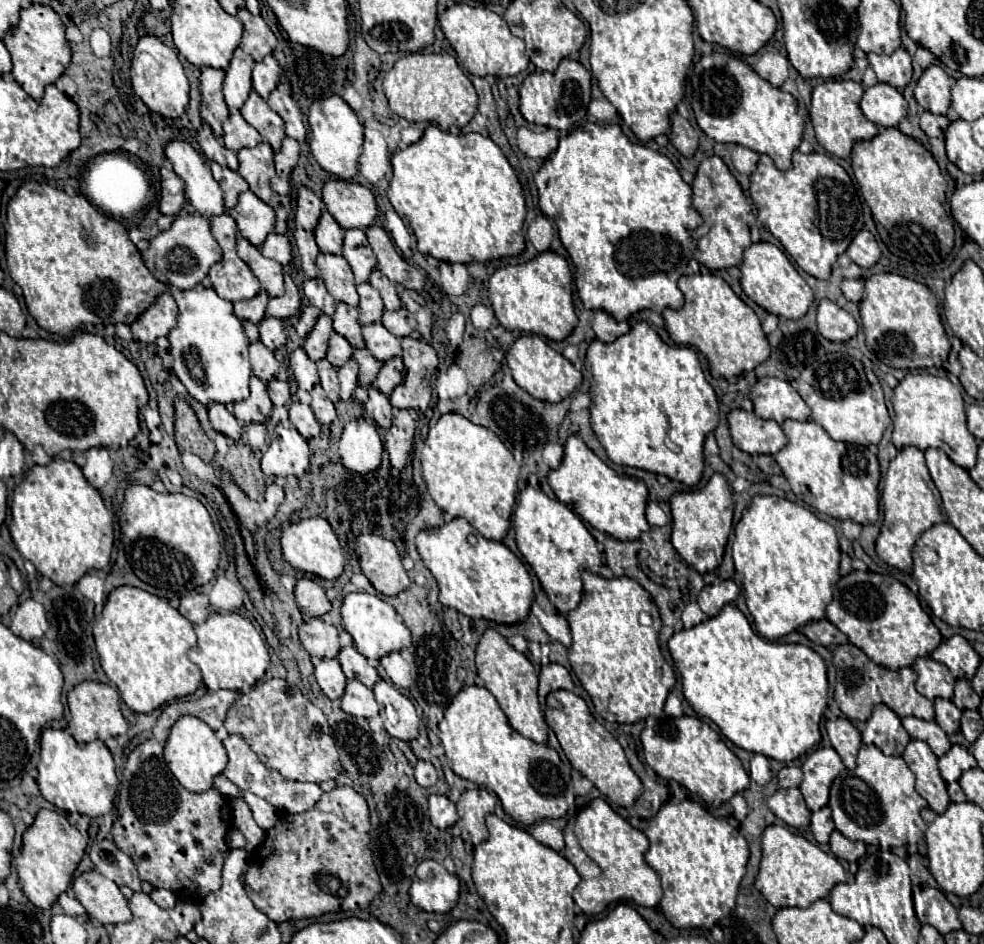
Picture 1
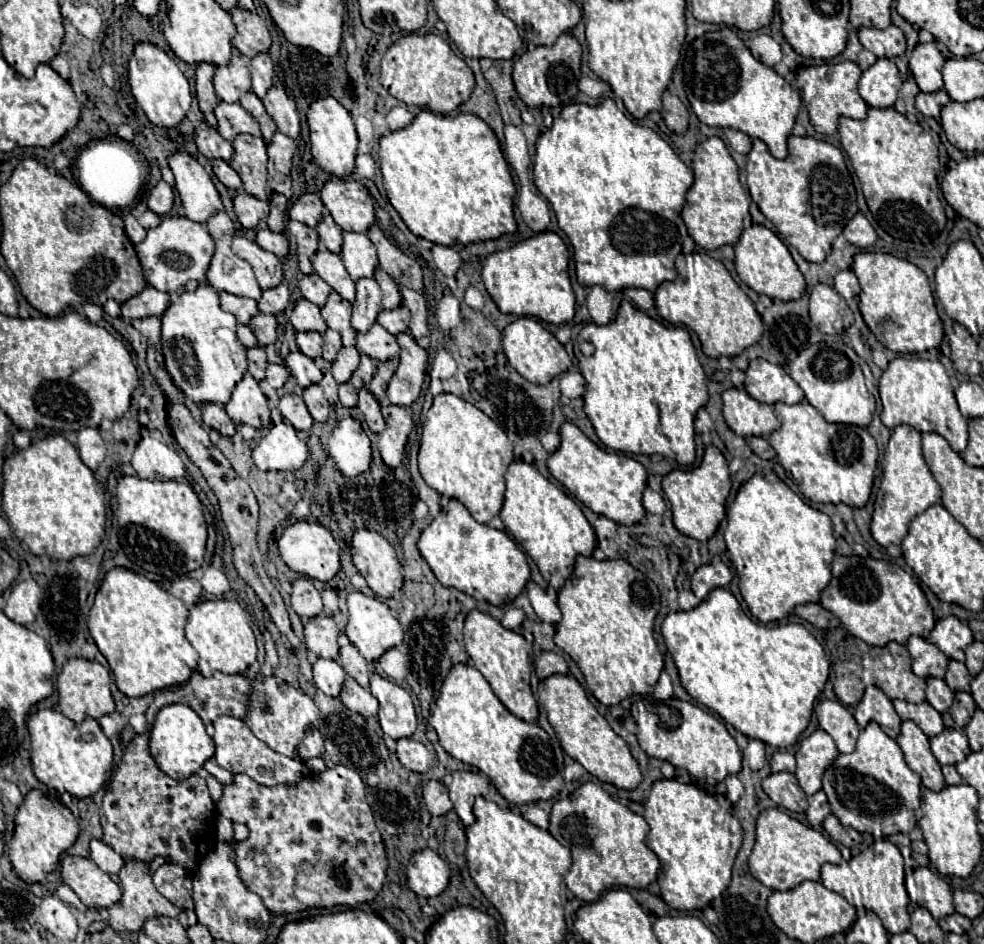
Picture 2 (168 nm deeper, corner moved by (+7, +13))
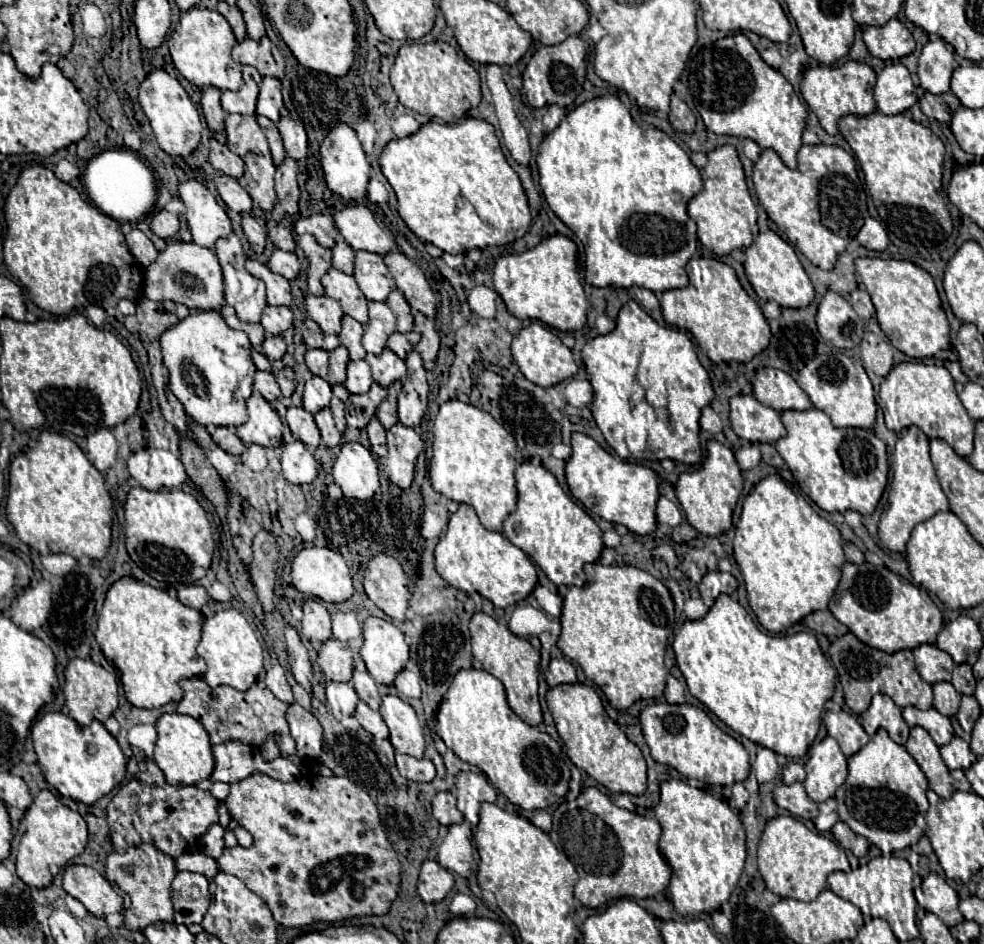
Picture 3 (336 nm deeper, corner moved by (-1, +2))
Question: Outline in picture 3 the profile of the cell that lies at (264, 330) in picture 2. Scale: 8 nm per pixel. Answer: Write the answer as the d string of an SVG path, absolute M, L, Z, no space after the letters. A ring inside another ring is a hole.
M268 335L264 339L264 343L260 345L260 353L266 355L270 361L282 359L282 355L286 353L286 343L284 343L282 335Z

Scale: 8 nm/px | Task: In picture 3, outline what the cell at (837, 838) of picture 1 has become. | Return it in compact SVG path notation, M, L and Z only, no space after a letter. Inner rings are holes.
M838 821L834 827L832 827L832 835L834 839L848 851L852 851L856 857L864 857L868 853L868 841L862 837L862 835L856 835L846 823Z

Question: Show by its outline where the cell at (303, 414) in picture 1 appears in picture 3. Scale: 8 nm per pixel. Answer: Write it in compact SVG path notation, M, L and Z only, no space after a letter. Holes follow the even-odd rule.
M288 407L286 421L292 429L292 437L302 441L308 447L318 447L320 445L320 431L314 423L312 413L308 413L302 407Z

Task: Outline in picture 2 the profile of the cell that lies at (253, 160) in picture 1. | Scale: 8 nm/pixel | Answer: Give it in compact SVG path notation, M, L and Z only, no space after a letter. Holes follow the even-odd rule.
M240 134L232 140L234 156L230 166L238 172L244 184L244 192L256 196L258 200L270 198L270 188L267 180L267 145L260 136Z

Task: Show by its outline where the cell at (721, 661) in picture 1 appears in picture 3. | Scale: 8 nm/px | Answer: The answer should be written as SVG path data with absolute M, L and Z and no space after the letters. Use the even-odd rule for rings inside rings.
M720 595L720 597L716 599L714 607L706 613L704 619L686 621L686 623L680 627L680 631L676 633L676 647L674 647L674 643L672 643L672 649L674 649L674 653L676 653L676 663L678 663L682 675L684 675L684 679L686 679L686 683L688 683L690 693L692 693L700 703L704 703L704 705L706 705L720 721L724 721L730 729L734 729L736 733L740 733L740 735L744 735L746 739L754 741L756 745L762 745L762 747L772 749L774 753L780 753L780 755L786 755L786 757L802 757L802 755L806 755L808 747L812 745L812 741L814 741L816 735L818 735L818 729L820 729L820 723L822 723L822 709L824 709L824 703L826 703L828 699L832 699L832 695L834 695L834 683L836 683L836 669L834 669L834 667L828 663L828 659L824 657L824 653L822 653L822 649L820 649L820 645L818 645L814 633L802 631L802 633L784 635L784 637L770 637L770 635L762 633L762 631L756 627L756 623L752 621L752 617L746 613L746 609L744 609L738 601L734 601L734 599L728 597L728 595Z

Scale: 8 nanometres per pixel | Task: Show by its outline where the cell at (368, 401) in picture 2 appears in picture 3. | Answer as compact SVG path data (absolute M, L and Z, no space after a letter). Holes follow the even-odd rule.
M376 417L370 419L368 423L368 435L370 435L370 447L372 451L378 455L378 457L384 457L386 455L386 429L380 425L380 421Z

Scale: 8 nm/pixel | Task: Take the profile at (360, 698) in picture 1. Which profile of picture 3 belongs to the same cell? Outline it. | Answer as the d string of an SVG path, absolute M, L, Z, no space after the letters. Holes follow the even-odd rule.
M360 701L360 703L356 705L356 713L354 713L354 715L356 715L356 719L360 721L360 725L362 725L368 733L372 733L376 739L386 739L386 737L388 737L388 727L386 727L382 715L380 715L378 711L370 709L364 701Z

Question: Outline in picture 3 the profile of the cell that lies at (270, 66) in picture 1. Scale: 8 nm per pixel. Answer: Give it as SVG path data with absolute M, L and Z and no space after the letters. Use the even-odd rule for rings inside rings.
M264 77L260 83L256 113L264 115L276 123L276 119L280 117L280 109L282 109L282 93L280 91L282 91L282 85L276 77Z

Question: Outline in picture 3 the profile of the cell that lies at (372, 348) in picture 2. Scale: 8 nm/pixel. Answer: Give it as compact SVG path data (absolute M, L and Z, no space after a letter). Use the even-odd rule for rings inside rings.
M388 347L380 355L368 353L366 361L372 367L374 381L380 383L382 387L388 387L390 383L394 383L398 379L404 379L404 375L406 375L406 363L404 363L404 359L400 359Z

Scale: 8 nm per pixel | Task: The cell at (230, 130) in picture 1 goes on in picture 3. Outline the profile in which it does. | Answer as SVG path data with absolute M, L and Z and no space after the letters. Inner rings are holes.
M226 115L226 135L228 147L236 155L246 155L248 151L256 151L260 155L270 155L268 141L256 117L248 115Z

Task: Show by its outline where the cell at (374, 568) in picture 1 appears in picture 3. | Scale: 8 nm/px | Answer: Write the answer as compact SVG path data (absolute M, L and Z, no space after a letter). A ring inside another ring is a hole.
M384 553L374 555L364 571L364 591L388 617L406 619L410 589L398 559Z

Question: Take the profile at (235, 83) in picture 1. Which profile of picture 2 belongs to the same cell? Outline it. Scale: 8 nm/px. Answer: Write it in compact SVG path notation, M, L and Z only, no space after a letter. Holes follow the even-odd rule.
M232 50L232 60L228 66L218 66L214 72L214 90L224 102L238 102L240 96L252 90L250 84L250 60Z

